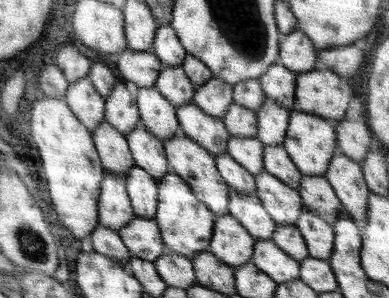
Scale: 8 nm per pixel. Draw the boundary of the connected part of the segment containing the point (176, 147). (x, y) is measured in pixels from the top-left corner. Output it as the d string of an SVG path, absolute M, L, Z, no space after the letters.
M187 135L176 137L163 142L167 164L175 175L178 175L191 192L201 201L214 215L219 218L228 213L230 192L228 185L224 182L217 172L216 162L212 155L209 155L203 146L189 139Z

